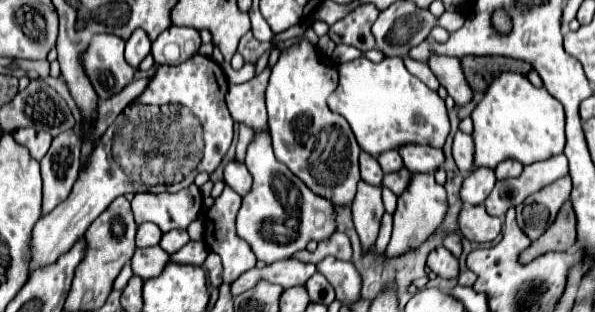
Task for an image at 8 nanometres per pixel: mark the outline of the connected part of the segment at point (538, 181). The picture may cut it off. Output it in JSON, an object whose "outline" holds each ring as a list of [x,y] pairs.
{"outline":[[[564,154],[524,166],[524,170],[518,178],[496,182],[492,194],[484,202],[484,208],[490,216],[504,218],[504,214],[510,206],[518,206],[530,194],[538,192],[546,184],[550,184],[566,174],[568,174],[568,160]]]}

